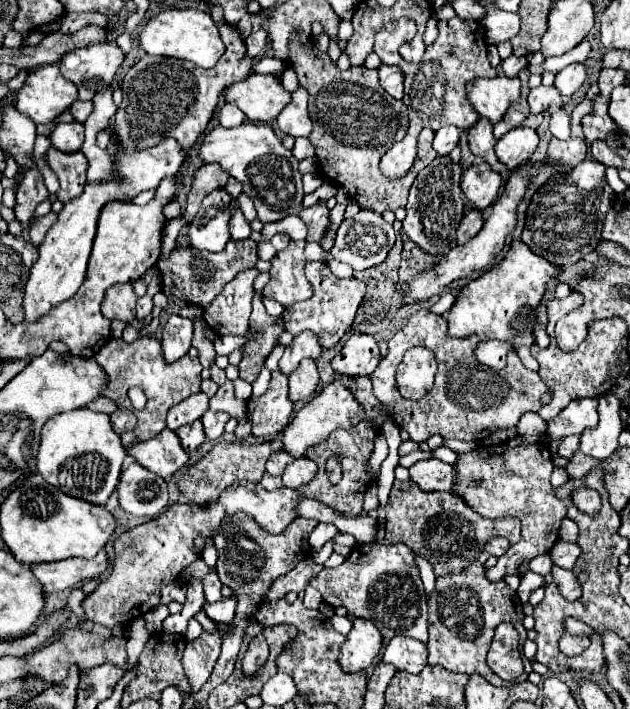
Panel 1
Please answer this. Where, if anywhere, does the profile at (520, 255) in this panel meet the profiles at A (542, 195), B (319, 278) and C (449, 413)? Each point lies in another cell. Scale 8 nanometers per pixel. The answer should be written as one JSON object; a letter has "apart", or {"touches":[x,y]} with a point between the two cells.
{"A":{"touches":[537,253]},"B":"apart","C":{"touches":[459,337]}}

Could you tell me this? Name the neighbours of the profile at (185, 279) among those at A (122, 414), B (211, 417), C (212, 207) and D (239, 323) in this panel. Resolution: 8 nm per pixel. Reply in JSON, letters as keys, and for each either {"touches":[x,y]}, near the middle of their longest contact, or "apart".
{"A":"apart","B":"apart","C":{"touches":[207,250]},"D":{"touches":[225,284]}}

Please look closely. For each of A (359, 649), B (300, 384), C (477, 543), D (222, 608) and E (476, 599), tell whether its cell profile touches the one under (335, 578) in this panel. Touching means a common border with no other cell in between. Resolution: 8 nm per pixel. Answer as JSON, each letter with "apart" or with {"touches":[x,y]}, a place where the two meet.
{"A":{"touches":[374,625]},"B":"apart","C":{"touches":[394,543]},"D":"apart","E":{"touches":[427,618]}}

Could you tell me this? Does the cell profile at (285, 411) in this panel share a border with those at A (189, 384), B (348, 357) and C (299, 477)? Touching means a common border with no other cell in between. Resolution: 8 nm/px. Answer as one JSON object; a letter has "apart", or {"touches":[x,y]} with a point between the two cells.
{"A":"apart","B":"apart","C":"apart"}

